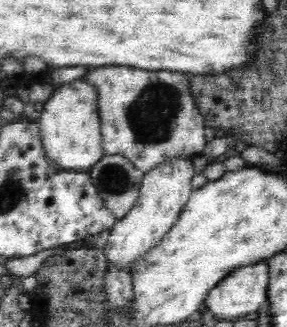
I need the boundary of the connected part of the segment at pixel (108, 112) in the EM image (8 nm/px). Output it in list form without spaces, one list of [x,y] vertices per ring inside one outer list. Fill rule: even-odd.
[[[119,65],[90,68],[81,79],[95,85],[99,91],[97,108],[101,123],[102,147],[106,155],[124,156],[145,174],[153,165],[157,165],[167,157],[183,153],[192,159],[202,154],[208,143],[205,140],[205,119],[193,102],[193,95],[189,92],[189,82],[185,80],[183,74],[151,72]]]

